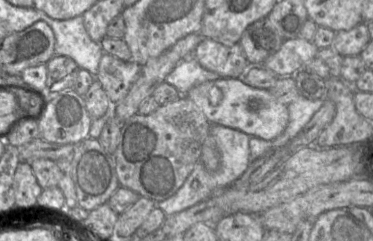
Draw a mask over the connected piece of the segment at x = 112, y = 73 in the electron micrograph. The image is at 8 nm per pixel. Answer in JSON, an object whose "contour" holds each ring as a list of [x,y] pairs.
{"contour":[[[104,53],[95,76],[112,104],[120,102],[128,93],[141,70],[133,61],[122,61]]]}

